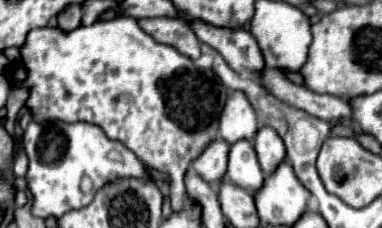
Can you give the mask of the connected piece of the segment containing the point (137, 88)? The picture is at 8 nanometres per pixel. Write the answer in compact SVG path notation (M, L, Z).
M117 16L113 20L99 20L91 26L79 26L75 30L61 30L61 28L35 28L27 34L25 44L21 46L21 58L23 58L23 68L27 72L27 78L19 82L21 88L29 90L29 98L25 100L25 108L31 112L35 122L53 122L53 120L61 120L61 122L89 122L95 124L99 128L103 128L103 132L111 138L111 140L119 140L123 142L139 160L143 160L149 168L159 170L159 172L167 172L171 178L171 210L173 212L181 212L183 204L185 204L185 184L183 184L183 176L191 164L191 160L195 156L199 156L199 152L203 152L203 148L217 136L217 128L219 128L219 114L223 110L223 104L227 100L227 92L223 82L219 80L219 76L211 70L211 88L209 88L209 72L207 70L199 70L193 66L193 60L179 54L175 48L167 46L167 44L159 44L155 42L151 36L147 36L147 32L143 32L137 24L137 20L131 20L129 16Z

